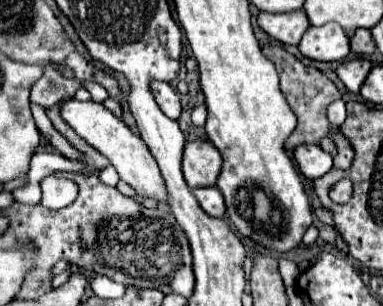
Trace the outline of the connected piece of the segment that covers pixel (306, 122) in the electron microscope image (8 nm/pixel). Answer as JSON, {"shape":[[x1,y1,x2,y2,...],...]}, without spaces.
{"shape":[[263,47,263,55,275,63,277,67,277,73,279,73,279,79,283,79,283,85,281,85,281,91,285,93,285,99,289,103,289,107,293,109,295,117,297,117,297,127,295,131,287,137,285,141,285,151,291,153,295,145,301,145,301,143,321,143,323,137,327,137,331,133,331,125,327,121,327,105,341,99,341,93,337,91,337,87,319,71,315,69,315,79,311,79,311,69,307,65,303,65,301,61,297,61,291,53,287,53,283,47]]}

